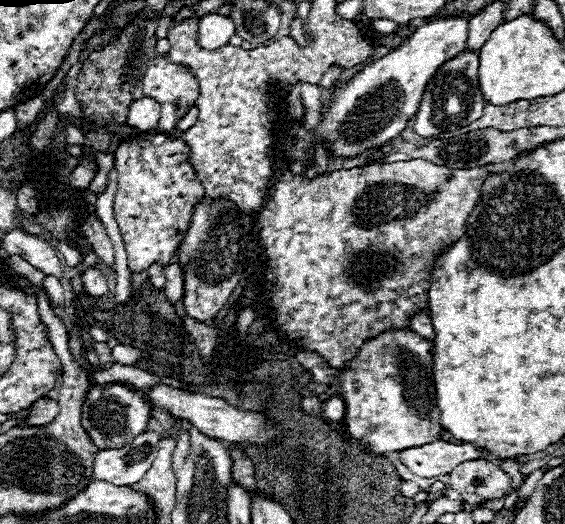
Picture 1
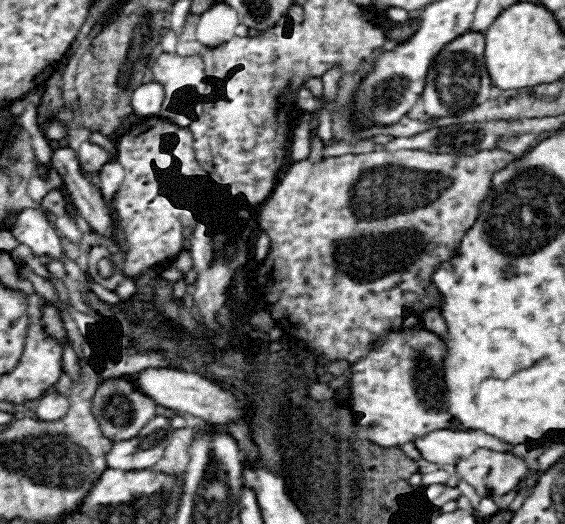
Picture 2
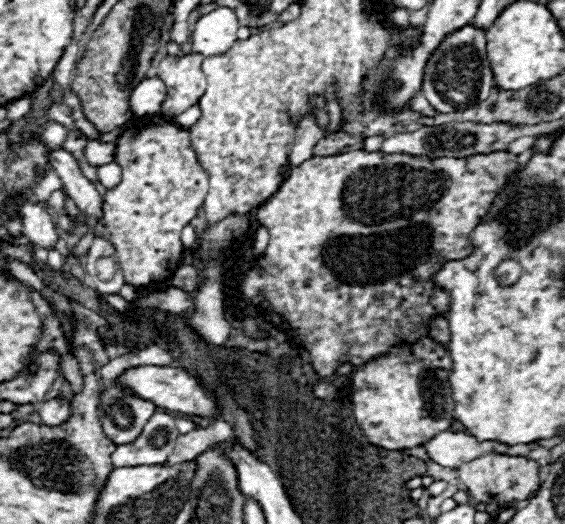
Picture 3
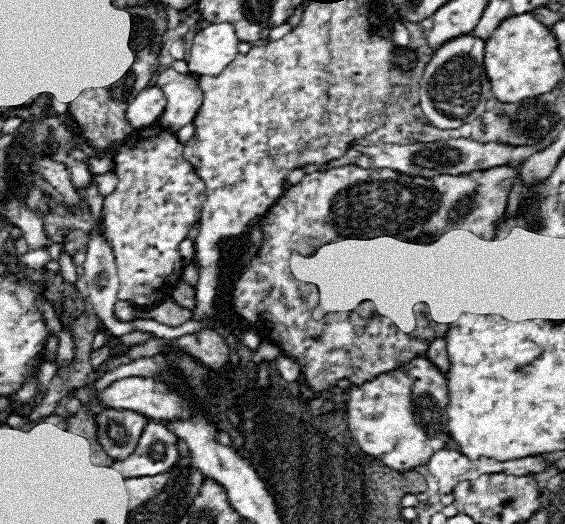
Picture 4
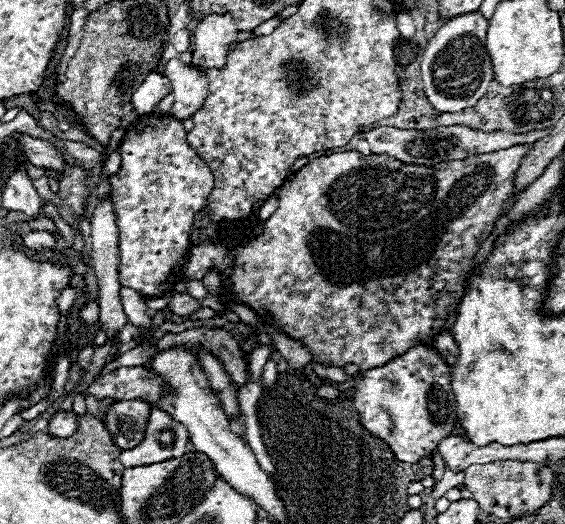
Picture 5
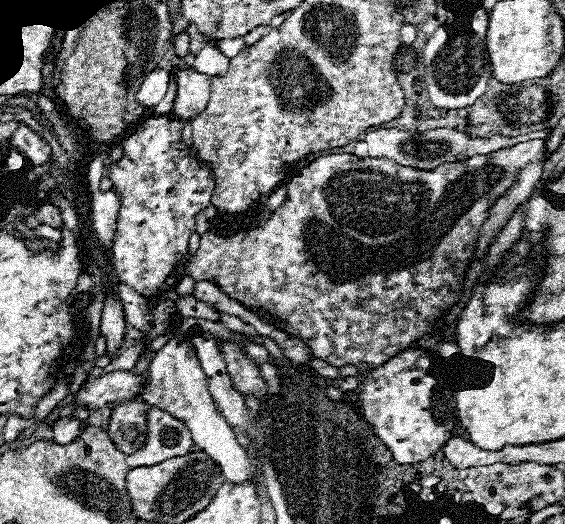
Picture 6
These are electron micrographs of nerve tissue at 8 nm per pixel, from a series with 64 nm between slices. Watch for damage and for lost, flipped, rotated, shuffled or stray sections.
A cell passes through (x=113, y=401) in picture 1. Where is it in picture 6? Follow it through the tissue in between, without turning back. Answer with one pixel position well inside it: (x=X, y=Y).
(x=128, y=429)

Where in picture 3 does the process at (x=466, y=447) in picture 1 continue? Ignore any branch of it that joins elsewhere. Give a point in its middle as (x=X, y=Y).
(x=451, y=450)

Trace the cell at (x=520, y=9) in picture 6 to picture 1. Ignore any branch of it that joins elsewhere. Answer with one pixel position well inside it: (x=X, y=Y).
(x=523, y=60)

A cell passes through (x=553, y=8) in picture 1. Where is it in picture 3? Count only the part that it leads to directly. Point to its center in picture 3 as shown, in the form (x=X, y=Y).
(x=563, y=9)

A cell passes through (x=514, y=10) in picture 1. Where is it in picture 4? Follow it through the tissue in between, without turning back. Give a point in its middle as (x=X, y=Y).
(x=549, y=18)

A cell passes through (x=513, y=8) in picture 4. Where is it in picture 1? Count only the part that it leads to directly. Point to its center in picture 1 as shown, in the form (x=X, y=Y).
(x=482, y=26)

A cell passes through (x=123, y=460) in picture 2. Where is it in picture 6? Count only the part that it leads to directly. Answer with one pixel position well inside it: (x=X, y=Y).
(x=169, y=437)

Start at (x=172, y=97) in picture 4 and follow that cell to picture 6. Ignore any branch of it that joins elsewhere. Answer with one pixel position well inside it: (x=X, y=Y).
(x=194, y=89)

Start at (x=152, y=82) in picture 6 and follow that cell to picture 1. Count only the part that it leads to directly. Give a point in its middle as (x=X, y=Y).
(x=144, y=114)

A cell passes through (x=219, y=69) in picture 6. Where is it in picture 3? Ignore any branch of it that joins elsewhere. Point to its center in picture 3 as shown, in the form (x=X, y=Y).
(x=218, y=31)

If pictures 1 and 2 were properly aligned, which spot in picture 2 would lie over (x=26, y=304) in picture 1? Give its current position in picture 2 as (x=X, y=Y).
(x=32, y=294)

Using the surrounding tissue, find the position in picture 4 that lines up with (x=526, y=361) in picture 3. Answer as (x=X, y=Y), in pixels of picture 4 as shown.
(x=520, y=377)

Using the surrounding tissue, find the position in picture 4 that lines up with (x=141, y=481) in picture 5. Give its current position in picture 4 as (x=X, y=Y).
(x=134, y=493)

